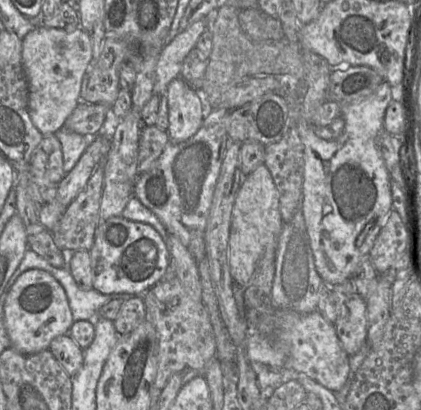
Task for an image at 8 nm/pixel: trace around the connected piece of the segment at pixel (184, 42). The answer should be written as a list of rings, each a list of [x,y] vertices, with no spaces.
[[[198,20],[165,45],[158,57],[154,94],[165,95],[169,83],[180,77],[182,64],[189,52],[196,47],[199,37],[208,29],[208,21]]]

